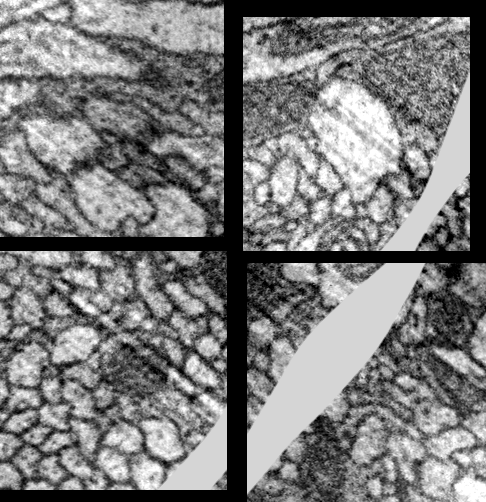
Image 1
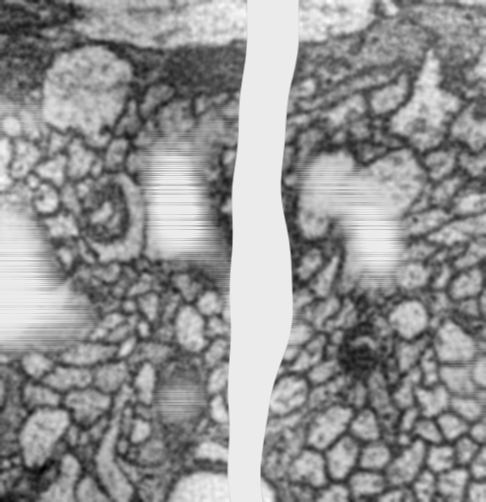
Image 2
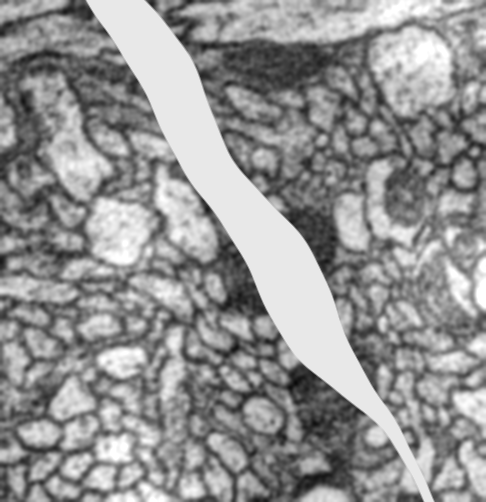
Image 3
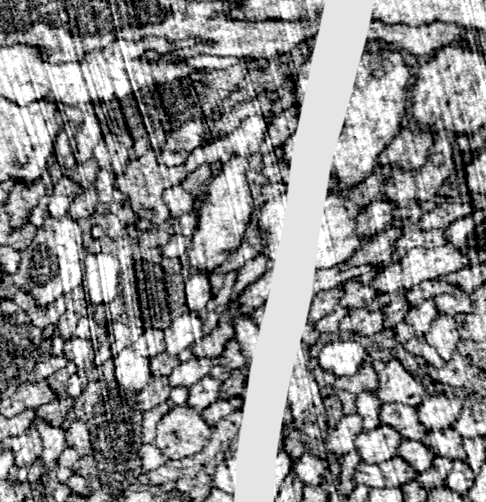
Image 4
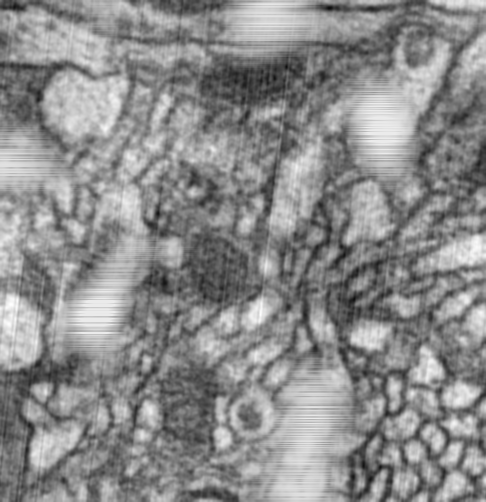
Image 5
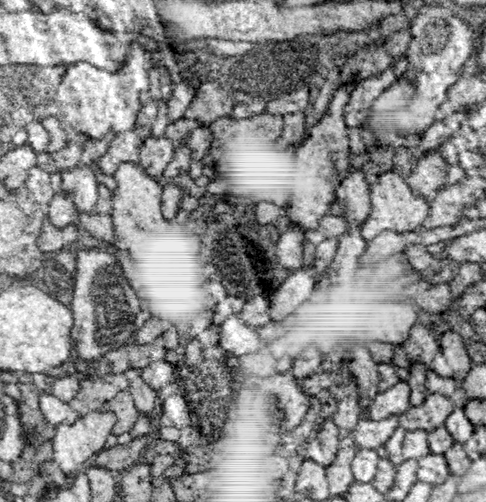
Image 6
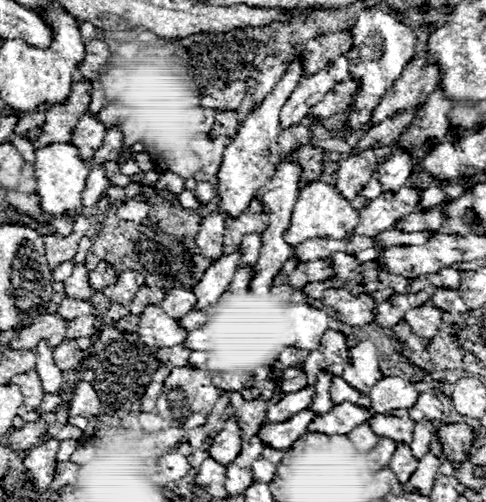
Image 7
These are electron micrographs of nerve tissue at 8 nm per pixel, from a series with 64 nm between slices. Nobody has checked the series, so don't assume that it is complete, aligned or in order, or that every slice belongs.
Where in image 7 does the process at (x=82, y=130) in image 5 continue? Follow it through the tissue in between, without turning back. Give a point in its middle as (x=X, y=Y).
(x=26, y=76)

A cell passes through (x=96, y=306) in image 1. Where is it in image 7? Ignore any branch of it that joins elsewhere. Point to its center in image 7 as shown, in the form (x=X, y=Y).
(x=356, y=310)

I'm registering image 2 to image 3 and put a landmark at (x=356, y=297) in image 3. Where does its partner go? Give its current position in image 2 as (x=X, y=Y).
(x=175, y=301)

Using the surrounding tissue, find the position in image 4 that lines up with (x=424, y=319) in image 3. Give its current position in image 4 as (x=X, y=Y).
(x=23, y=386)

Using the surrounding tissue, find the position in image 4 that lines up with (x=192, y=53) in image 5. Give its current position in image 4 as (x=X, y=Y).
(x=109, y=73)

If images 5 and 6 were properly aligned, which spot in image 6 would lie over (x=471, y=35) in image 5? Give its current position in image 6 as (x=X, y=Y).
(x=485, y=25)

